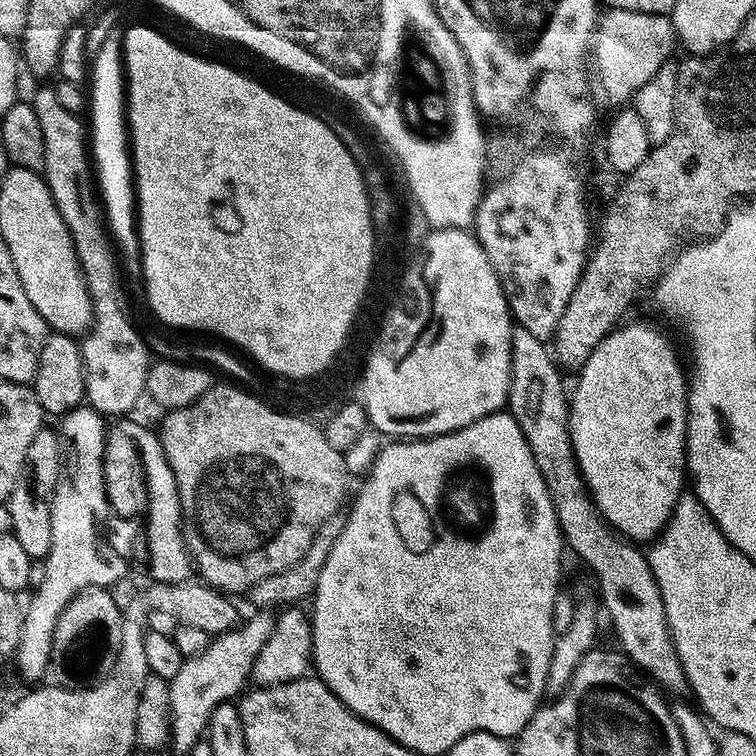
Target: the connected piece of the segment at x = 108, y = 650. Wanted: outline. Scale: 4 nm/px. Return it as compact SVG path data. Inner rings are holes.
M89 588L80 592L62 610L58 626L54 630L50 676L61 688L87 688L93 682L107 676L118 658L122 646L121 605L116 605L111 591L103 588Z

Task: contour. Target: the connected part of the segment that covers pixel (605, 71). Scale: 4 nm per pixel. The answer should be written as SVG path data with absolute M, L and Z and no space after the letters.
M612 8L608 13L599 17L596 31L590 45L590 64L594 76L600 79L600 88L612 100L628 102L635 97L637 90L650 82L652 73L669 63L668 55L674 48L674 33L672 22L667 15L659 16L656 12L635 12L632 8Z

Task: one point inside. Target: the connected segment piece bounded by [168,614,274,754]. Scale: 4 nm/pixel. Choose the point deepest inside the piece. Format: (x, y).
(207, 680)

